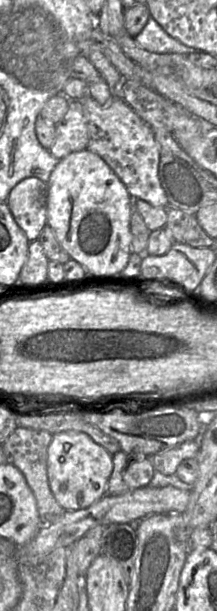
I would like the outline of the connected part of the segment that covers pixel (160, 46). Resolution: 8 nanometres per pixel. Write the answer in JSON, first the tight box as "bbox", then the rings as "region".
{"bbox":[134,16,198,55],"region":[[[151,16],[142,31],[134,37],[134,40],[141,48],[152,53],[188,55],[198,52],[198,50],[188,47],[168,35]]]}

